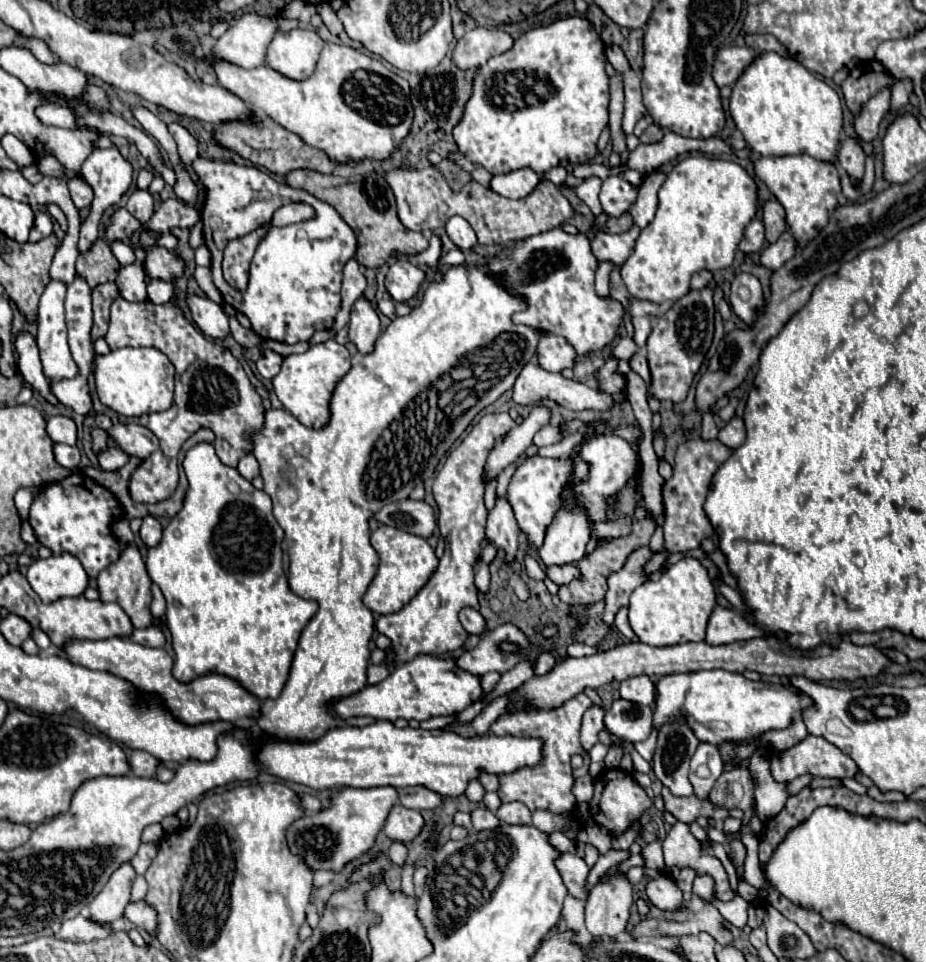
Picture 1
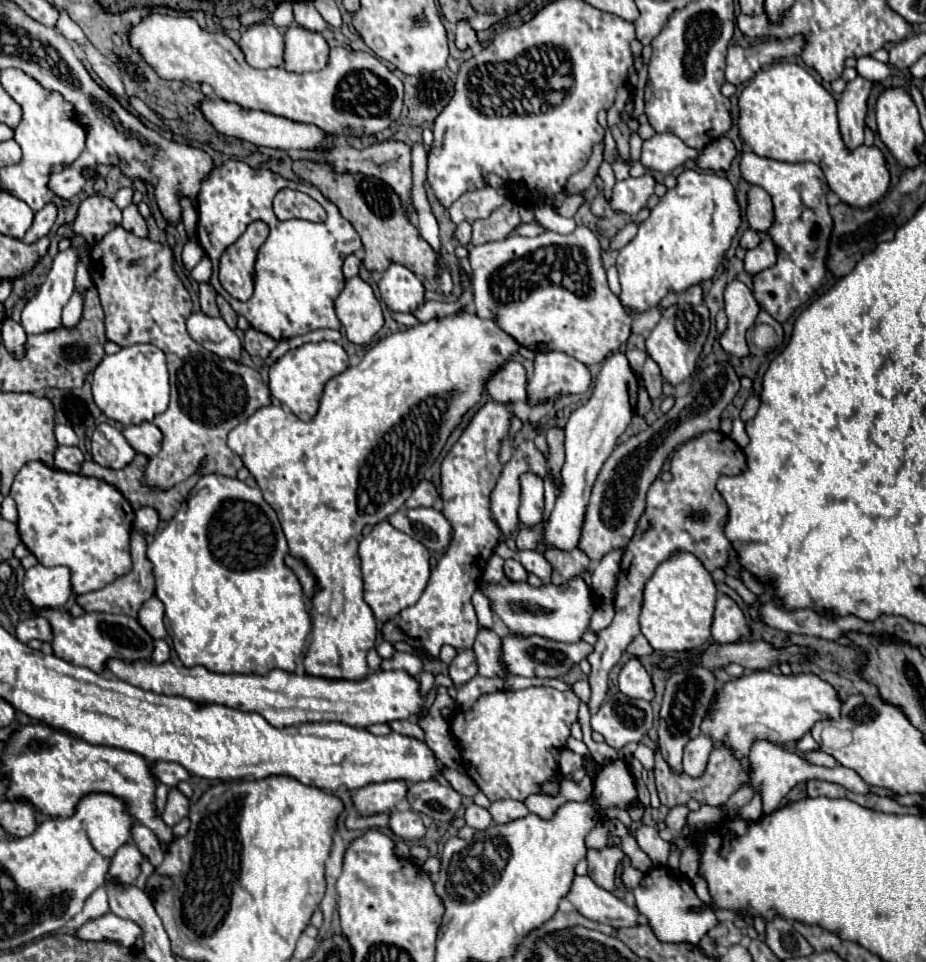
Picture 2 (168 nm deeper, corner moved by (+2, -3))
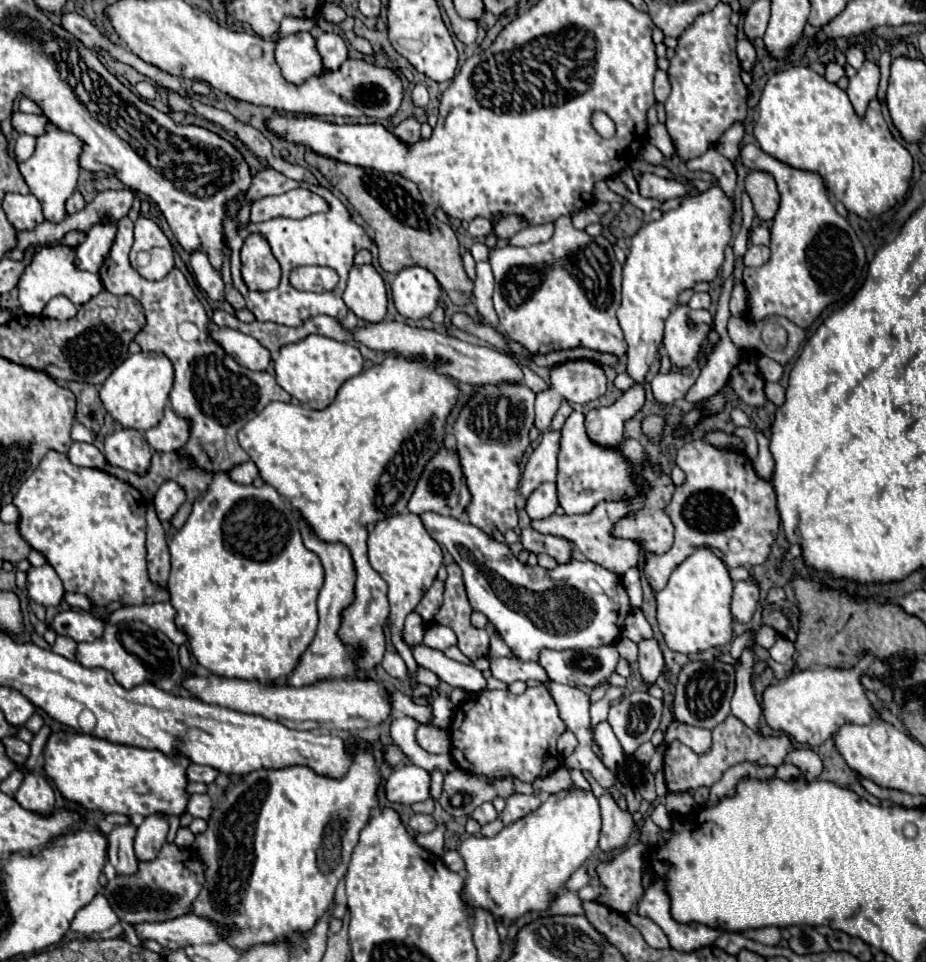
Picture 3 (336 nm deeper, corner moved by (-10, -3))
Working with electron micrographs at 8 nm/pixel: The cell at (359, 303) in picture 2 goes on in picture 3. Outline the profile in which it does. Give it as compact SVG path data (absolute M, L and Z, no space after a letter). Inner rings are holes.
M372 265L350 269L348 285L344 291L346 307L364 323L380 323L388 311L388 297L382 277Z

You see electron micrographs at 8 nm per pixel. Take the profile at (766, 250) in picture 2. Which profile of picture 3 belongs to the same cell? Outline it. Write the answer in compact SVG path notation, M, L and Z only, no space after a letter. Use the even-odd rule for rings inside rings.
M748 247L746 255L744 255L744 265L746 267L762 267L764 263L770 261L770 249L768 247Z

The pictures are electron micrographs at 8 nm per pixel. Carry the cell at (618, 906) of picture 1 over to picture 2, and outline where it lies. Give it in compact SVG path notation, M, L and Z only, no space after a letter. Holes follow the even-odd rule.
M618 845L604 847L604 849L588 849L586 861L588 861L588 877L596 881L596 885L604 887L606 891L614 889L614 875L618 869L618 863L622 861L624 853Z

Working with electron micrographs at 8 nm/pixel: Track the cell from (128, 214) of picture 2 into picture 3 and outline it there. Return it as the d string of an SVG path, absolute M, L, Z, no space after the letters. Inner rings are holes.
M142 215L134 221L130 263L144 279L162 279L174 267L174 253L168 237L152 219Z

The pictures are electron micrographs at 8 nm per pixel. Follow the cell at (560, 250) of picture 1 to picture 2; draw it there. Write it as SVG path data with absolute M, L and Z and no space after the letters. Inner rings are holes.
M576 227L576 231L570 235L560 235L554 231L546 231L544 235L532 239L512 235L504 241L472 247L468 259L474 271L472 283L476 315L480 319L492 317L492 321L496 321L504 333L534 353L562 351L576 357L584 365L592 365L602 363L630 337L632 319L626 315L620 299L608 287L602 265L602 249L598 237L588 227Z

